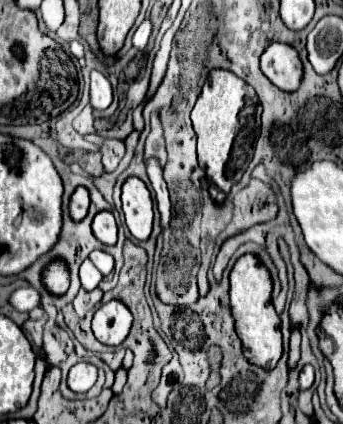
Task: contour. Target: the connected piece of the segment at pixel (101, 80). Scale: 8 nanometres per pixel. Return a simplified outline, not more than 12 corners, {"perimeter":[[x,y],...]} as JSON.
{"perimeter":[[90,73],[90,105],[104,111],[112,103],[112,85]]}

